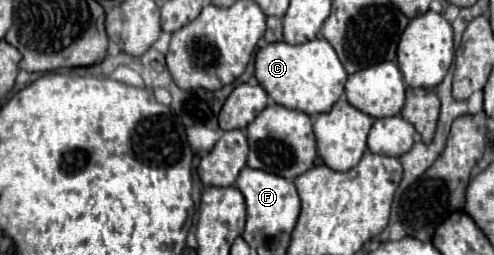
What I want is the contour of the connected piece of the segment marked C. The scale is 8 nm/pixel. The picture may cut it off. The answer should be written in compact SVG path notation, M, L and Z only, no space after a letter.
M322 28L316 40L298 46L274 42L256 52L256 80L268 92L268 104L276 102L290 110L300 110L308 116L318 116L332 110L334 102L344 94L346 78L348 74L334 48L324 40Z

